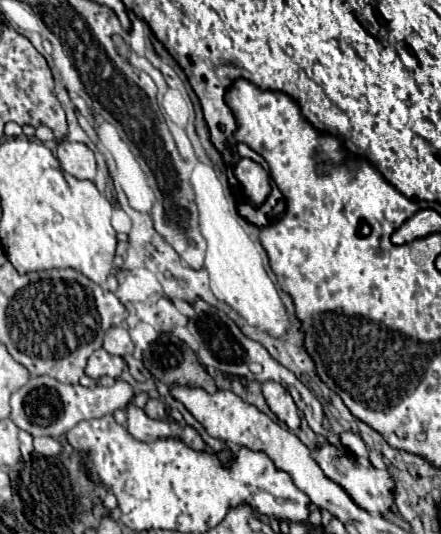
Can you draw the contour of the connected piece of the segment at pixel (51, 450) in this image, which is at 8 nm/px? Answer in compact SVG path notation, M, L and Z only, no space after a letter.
M37 436L33 438L35 444L35 452L43 454L43 456L57 456L61 452L61 446L57 440L53 440L51 436Z

